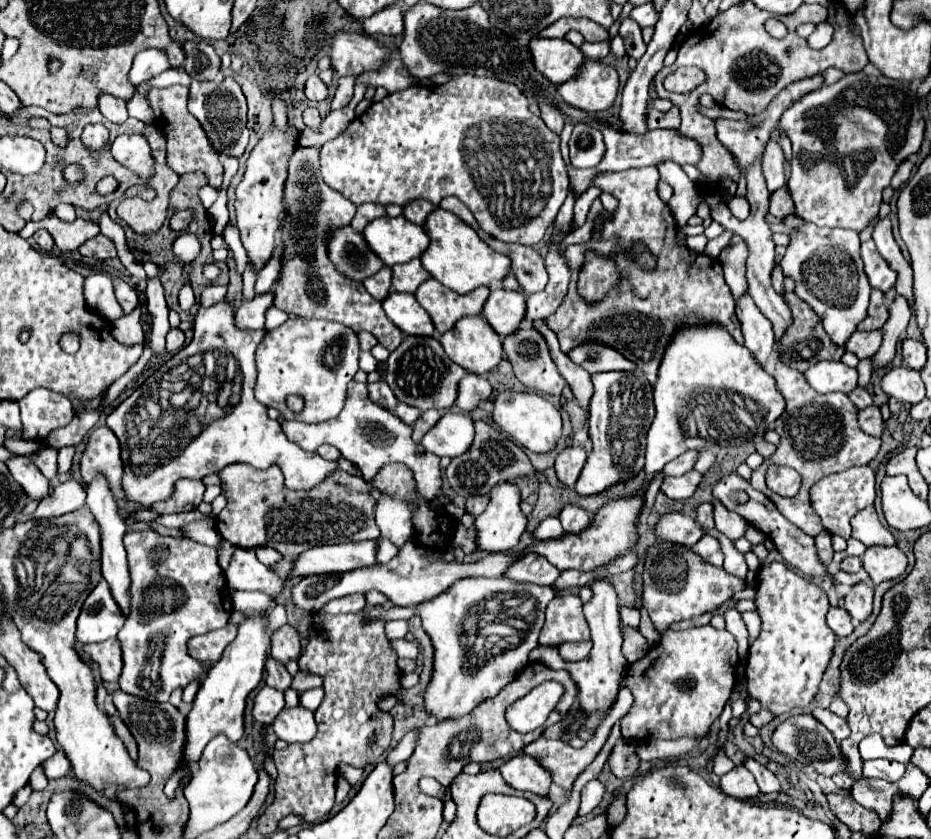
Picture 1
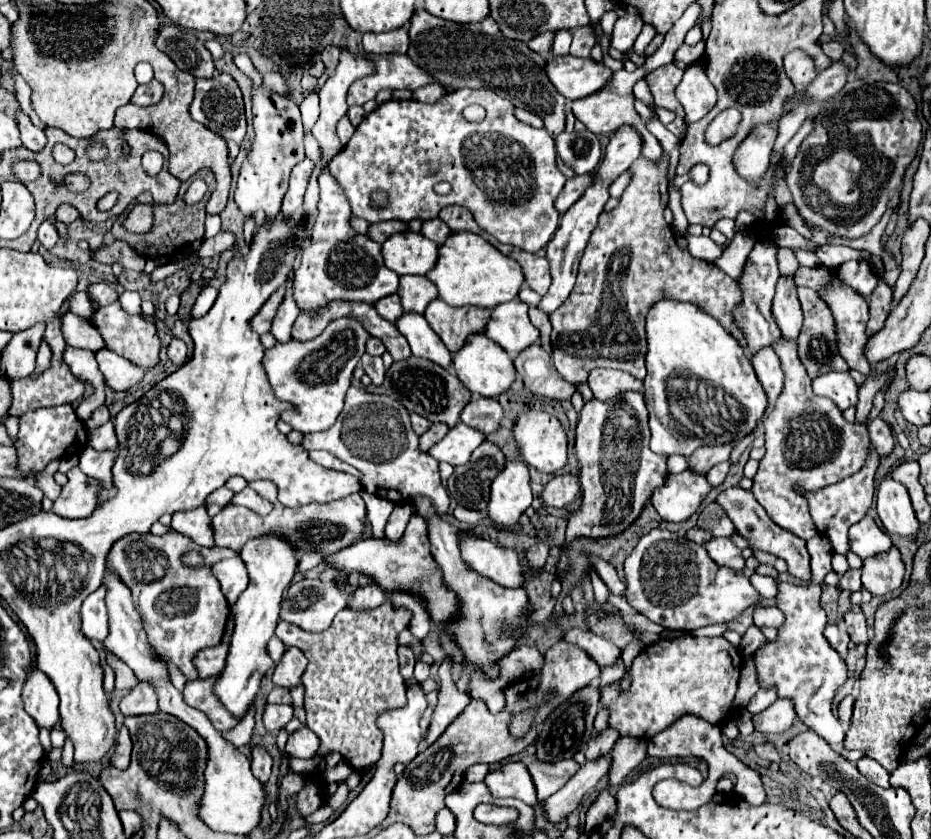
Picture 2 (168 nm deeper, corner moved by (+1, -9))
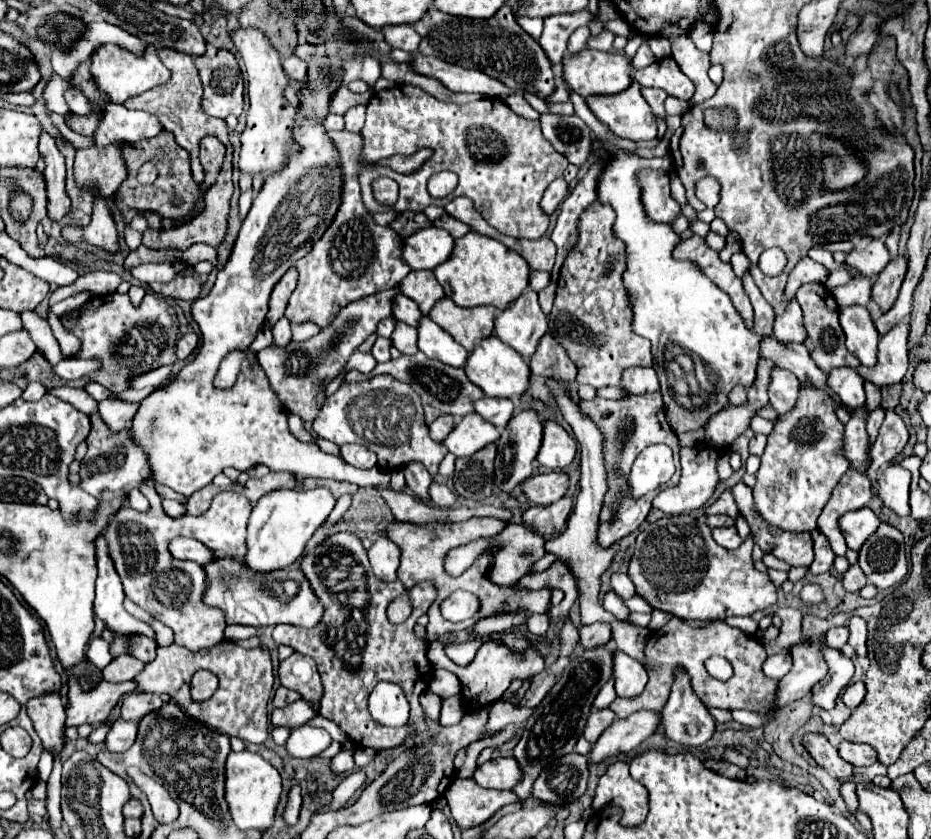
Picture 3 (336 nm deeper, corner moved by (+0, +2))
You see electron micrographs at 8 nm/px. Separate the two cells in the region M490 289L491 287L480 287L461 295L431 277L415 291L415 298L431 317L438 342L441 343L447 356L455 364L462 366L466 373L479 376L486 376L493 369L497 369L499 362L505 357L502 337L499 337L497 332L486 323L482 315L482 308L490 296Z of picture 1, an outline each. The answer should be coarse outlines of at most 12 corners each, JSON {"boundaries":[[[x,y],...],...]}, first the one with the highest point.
{"boundaries":[[[431,277],[415,298],[437,336],[482,315],[490,289],[461,295]],[[483,315],[463,316],[437,339],[466,373],[486,376],[505,357]]]}

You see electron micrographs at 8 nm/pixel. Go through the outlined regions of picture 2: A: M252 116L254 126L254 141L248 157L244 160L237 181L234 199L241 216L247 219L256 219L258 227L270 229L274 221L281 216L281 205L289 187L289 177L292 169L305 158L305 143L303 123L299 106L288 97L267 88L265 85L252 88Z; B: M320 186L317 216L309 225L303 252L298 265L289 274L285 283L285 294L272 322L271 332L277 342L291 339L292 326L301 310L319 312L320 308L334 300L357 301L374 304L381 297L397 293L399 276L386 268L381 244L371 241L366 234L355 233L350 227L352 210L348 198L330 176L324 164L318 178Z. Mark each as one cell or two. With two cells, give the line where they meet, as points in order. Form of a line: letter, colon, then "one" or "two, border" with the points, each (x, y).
A: one
B: two, border (293, 272), (293, 298), (300, 310)

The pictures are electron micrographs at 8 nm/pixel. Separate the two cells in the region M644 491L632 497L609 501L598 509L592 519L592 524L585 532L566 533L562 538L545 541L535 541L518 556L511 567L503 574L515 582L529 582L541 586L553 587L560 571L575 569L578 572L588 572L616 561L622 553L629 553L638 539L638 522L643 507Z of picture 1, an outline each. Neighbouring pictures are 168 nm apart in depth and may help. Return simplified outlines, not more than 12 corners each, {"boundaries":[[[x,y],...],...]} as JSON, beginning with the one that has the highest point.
{"boundaries":[[[644,491],[609,501],[585,532],[535,541],[524,553],[588,572],[629,553]],[[523,552],[503,576],[553,587],[560,571],[545,557]]]}

